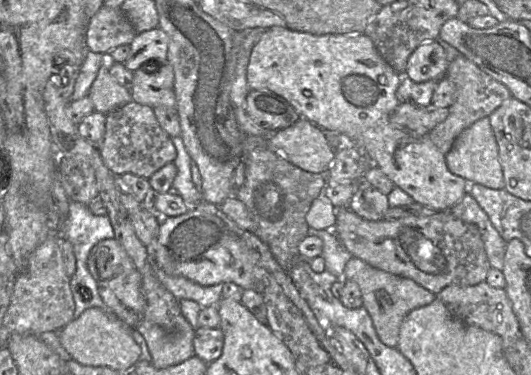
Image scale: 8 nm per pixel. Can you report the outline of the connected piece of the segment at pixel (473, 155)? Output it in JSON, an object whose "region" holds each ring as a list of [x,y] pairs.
{"region":[[[488,117],[476,121],[461,132],[445,158],[448,169],[466,181],[492,189],[504,189],[505,183],[498,145]]]}

